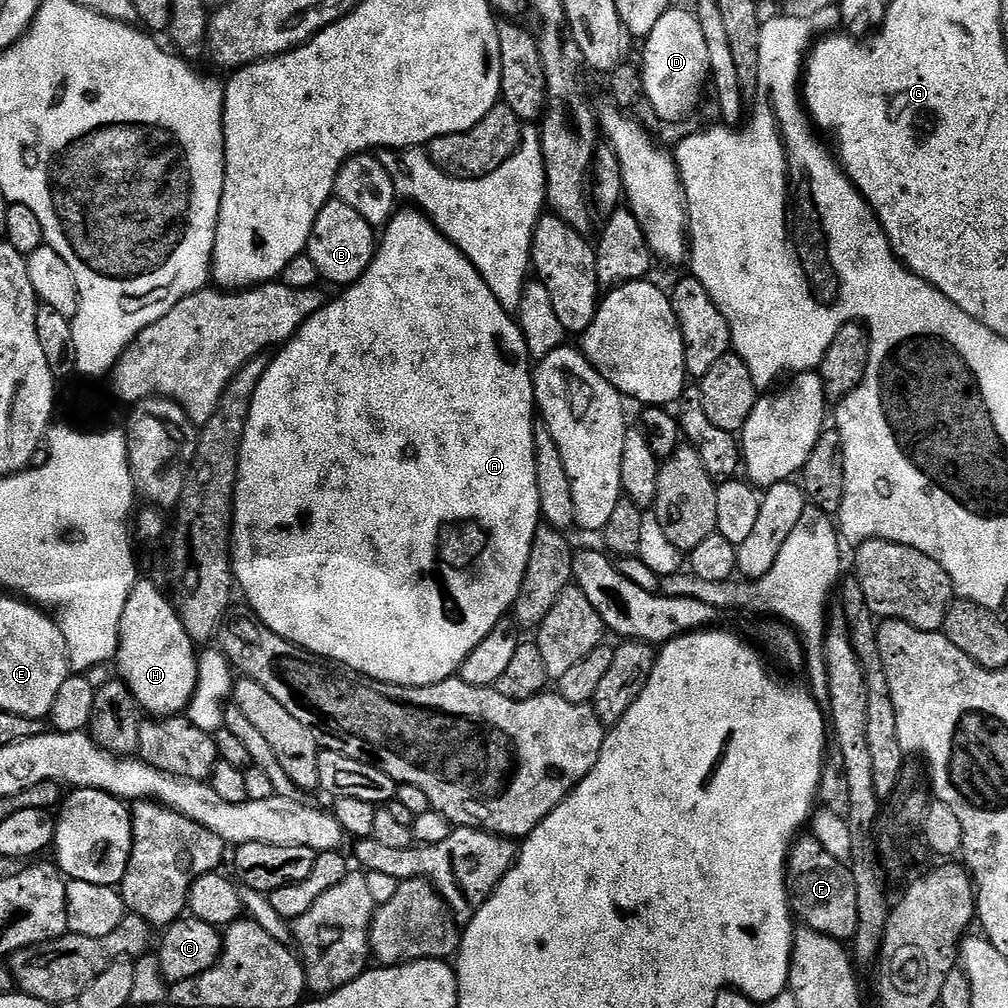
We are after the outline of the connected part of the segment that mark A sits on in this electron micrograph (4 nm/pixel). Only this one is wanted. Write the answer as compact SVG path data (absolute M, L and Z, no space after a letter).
M400 210L400 211L397 211L397 212L396 212L396 213L395 213L395 215L393 215L393 217L392 217L392 219L391 219L391 220L389 220L389 221L388 221L388 223L387 223L387 224L385 224L385 225L383 225L383 228L382 228L382 235L381 235L381 236L380 236L380 237L379 237L379 240L378 240L378 243L377 243L377 245L376 245L376 252L375 252L375 253L374 253L374 255L373 255L373 256L372 256L372 261L371 261L371 262L370 262L370 266L369 266L369 267L368 267L368 269L366 269L366 271L364 271L364 273L362 273L362 275L361 275L361 276L360 276L360 277L359 277L359 278L357 278L357 280L355 280L355 282L353 282L353 284L349 284L349 285L347 285L347 287L345 287L345 288L344 288L344 289L343 289L343 291L341 291L341 292L344 292L344 293L342 293L342 294L341 294L341 296L340 296L340 297L338 297L338 298L337 298L337 300L332 300L332 299L329 299L329 300L328 300L328 301L327 301L327 302L325 302L325 303L324 303L324 304L323 304L323 306L322 306L322 307L320 307L320 308L319 308L319 310L317 310L317 311L316 311L316 312L315 312L315 314L314 314L314 315L313 315L313 316L311 316L311 317L310 317L310 318L309 318L309 320L305 320L305 321L304 321L304 323L303 323L303 324L301 324L301 325L300 325L300 329L298 329L298 330L297 330L297 332L296 332L296 333L294 333L294 334L293 334L293 335L292 335L292 339L291 339L291 340L289 340L289 341L287 341L287 343L285 343L285 344L284 344L284 345L283 345L283 347L281 347L281 348L280 348L280 349L279 349L279 351L277 351L277 352L280 352L280 351L281 351L281 352L280 352L280 353L278 353L278 354L277 354L277 356L276 356L276 357L275 357L275 356L274 356L274 355L273 355L273 356L272 356L272 357L271 357L271 360L270 360L270 363L269 363L269 365L268 365L268 369L267 369L267 370L265 370L265 371L264 371L264 373L263 373L263 374L262 374L262 382L258 382L258 390L254 390L254 402L250 402L250 414L249 414L249 415L248 415L248 417L247 417L247 418L246 418L246 422L245 422L245 423L244 423L244 437L243 437L243 438L242 438L242 442L241 442L241 443L240 443L240 469L239 469L239 470L238 470L238 474L237 474L237 475L236 475L236 495L235 495L235 497L234 497L234 499L233 499L233 502L232 502L232 547L231 547L231 549L230 549L230 551L231 551L231 553L232 553L232 574L233 574L233 577L234 577L234 580L235 580L235 583L236 583L236 584L237 584L237 585L238 585L238 588L239 588L239 591L240 591L240 588L241 588L241 590L242 590L242 591L244 591L244 596L245 596L245 598L246 598L246 599L248 599L248 604L249 604L249 606L250 606L250 607L252 607L252 608L253 608L253 609L252 609L252 608L249 608L249 609L251 609L251 611L252 611L252 612L253 612L253 613L254 613L254 615L255 615L255 617L256 617L256 619L257 619L257 620L261 620L261 621L262 621L262 623L264 623L264 624L265 624L265 626L267 626L267 627L268 627L268 628L269 628L269 629L270 629L270 630L274 630L274 634L278 634L278 635L279 635L279 636L281 636L281 637L282 637L282 638L286 638L286 639L287 639L287 640L288 640L288 641L289 641L289 642L291 642L291 643L292 643L292 644L297 644L297 645L298 645L298 647L299 647L299 648L304 648L304 649L305 649L305 650L306 650L306 651L307 651L307 652L312 652L312 653L314 653L314 654L315 654L315 655L316 655L316 656L324 656L324 657L325 657L325 658L327 658L327 660L335 660L335 661L336 661L336 663L338 663L338 664L345 664L345 665L346 665L346 666L347 666L347 668L353 668L353 669L354 669L354 670L355 670L355 671L356 671L356 672L361 672L361 673L362 673L362 674L363 674L363 675L364 675L364 676L368 676L368 677L369 677L369 678L371 678L371 679L372 679L372 680L380 680L380 681L381 681L381 682L383 682L383 683L384 683L384 684L397 684L397 685L398 685L398 686L402 686L402 687L403 687L403 688L421 688L421 687L422 687L422 686L430 686L430 685L431 685L431 684L437 684L437 683L438 683L438 682L442 682L442 681L443 681L443 680L451 680L451 679L453 679L453 677L455 677L455 676L456 676L456 675L457 675L457 673L459 673L459 670L460 670L460 667L461 667L461 666L462 666L462 662L463 662L463 661L464 661L464 659L465 659L465 658L466 658L466 654L470 654L470 650L474 650L474 646L478 646L478 642L482 642L482 638L486 638L486 634L490 634L490 630L494 630L494 626L498 626L498 622L499 622L499 621L500 621L500 620L503 620L503 619L505 619L505 617L507 617L507 616L508 616L508 615L509 615L509 613L511 613L511 610L512 610L512 606L513 606L513 604L515 604L515 603L516 603L516 599L517 599L517 598L518 598L518 590L522 590L522 578L523 578L523 577L524 577L524 575L525 575L525 574L526 574L526 566L527 566L527 565L528 565L528 563L529 563L529 562L530 562L530 546L531 546L531 545L532 545L532 543L533 543L533 542L534 542L534 534L535 534L535 533L536 533L536 529L537 529L537 528L539 528L539 527L541 527L541 524L542 524L542 517L541 517L541 514L540 514L540 503L539 503L539 502L538 502L538 478L537 478L537 477L536 477L536 471L535 471L535 470L534 470L534 454L535 454L535 453L536 453L536 451L535 451L535 450L534 450L534 434L535 434L535 433L536 433L536 428L535 428L535 427L534 427L534 423L533 423L533 424L532 424L532 412L533 412L533 416L534 416L534 413L535 413L535 412L536 412L536 411L537 411L537 406L536 406L536 385L535 385L535 383L534 383L534 364L533 364L533 361L532 361L532 360L531 360L531 359L530 359L530 357L529 357L529 355L528 355L528 347L527 347L527 346L526 346L526 342L525 342L525 341L524 341L524 335L523 335L523 334L522 334L522 330L521 330L521 329L520 329L520 326L519 326L519 323L517 323L517 321L516 321L516 320L515 320L515 319L513 319L513 317L512 317L512 316L511 316L511 315L510 315L510 312L509 312L509 309L506 309L506 308L504 308L504 307L502 307L502 305L501 305L501 304L500 304L500 303L499 303L499 302L498 302L498 298L494 298L494 294L490 294L490 286L486 286L486 282L485 282L485 281L484 281L484 279L483 279L483 278L482 278L482 274L478 274L478 270L474 270L474 266L473 266L473 265L472 265L472 263L471 263L471 262L470 262L470 258L466 258L466 254L462 254L462 250L458 250L458 246L454 246L454 245L453 245L453 244L451 244L451 243L450 243L450 241L449 241L449 240L448 240L448 239L447 239L447 238L446 238L446 237L444 237L444 235L443 235L443 234L442 234L442 233L440 233L440 231L438 231L438 229L437 229L437 228L436 228L436 227L434 227L434 226L433 226L433 225L432 225L432 223L430 223L430 221L429 221L429 220L428 220L428 218L427 218L427 216L425 216L425 215L424 215L424 213L423 213L423 212L421 212L421 211L419 211L419 210L408 210L408 211L412 211L412 212L403 212L403 210Z

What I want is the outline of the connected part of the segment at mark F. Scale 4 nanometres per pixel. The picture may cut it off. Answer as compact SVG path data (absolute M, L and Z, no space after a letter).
M804 834L793 843L788 854L788 890L793 913L803 927L818 930L841 942L851 941L858 930L858 894L852 869L823 848L822 842Z

